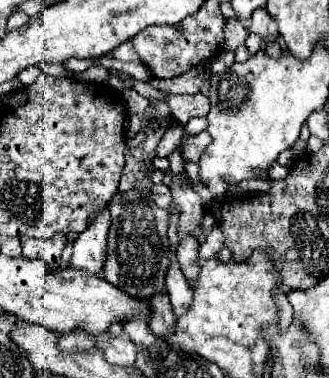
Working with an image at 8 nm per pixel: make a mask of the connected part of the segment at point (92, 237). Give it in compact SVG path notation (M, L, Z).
M106 208L98 212L98 218L90 220L90 228L78 234L74 242L74 254L70 266L82 266L88 274L100 274L106 260L106 236L110 228L110 212Z

